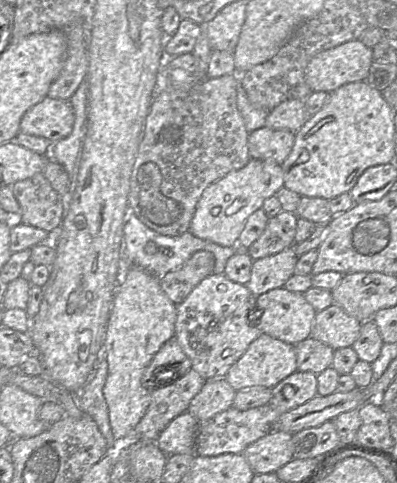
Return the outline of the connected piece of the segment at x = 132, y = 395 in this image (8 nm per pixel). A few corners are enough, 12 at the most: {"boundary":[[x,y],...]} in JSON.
{"boundary":[[130,266],[104,341],[103,395],[123,441],[147,411],[142,376],[177,305]]}

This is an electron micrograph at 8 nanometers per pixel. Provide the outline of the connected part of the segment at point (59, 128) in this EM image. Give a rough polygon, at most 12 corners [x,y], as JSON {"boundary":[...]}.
{"boundary":[[46,96],[23,115],[20,132],[54,143],[71,134],[69,100]]}

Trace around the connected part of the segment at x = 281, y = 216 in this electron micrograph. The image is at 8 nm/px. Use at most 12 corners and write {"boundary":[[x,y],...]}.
{"boundary":[[281,211],[269,218],[247,249],[253,259],[295,243],[298,216]]}

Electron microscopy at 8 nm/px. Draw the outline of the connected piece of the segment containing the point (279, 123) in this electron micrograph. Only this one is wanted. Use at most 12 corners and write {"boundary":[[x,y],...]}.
{"boundary":[[305,100],[269,112],[265,127],[297,132],[311,116]]}

